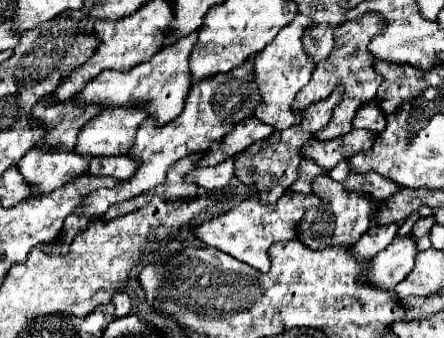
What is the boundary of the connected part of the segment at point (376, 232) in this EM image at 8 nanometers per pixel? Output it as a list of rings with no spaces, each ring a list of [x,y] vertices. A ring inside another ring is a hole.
[[[385,225],[385,227],[371,227],[363,239],[359,243],[355,243],[351,247],[351,251],[361,259],[361,261],[367,261],[367,259],[373,259],[373,255],[377,255],[379,251],[383,251],[383,247],[387,247],[393,237],[397,235],[399,227],[397,225]]]

